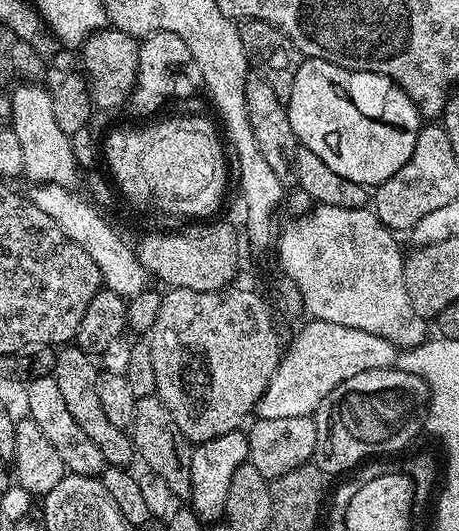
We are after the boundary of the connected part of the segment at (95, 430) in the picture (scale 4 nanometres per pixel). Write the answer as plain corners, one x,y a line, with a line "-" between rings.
75,344
65,345
56,356
54,377
58,380
58,388
62,392
62,397
64,397
66,409
74,415
74,421
82,427
82,432
86,432
86,436
90,436
90,440
98,448
98,452
102,452
105,463
107,463
108,466
131,467
133,465
131,463
132,458
134,462
134,459
137,457
136,448
132,445
131,437
129,437
123,429
115,427
114,424
110,424
109,417
103,412
102,402
99,399
100,378
102,374
98,366
98,371
96,371
96,366
92,362
95,362
93,355
87,354
87,352
81,350
79,346

